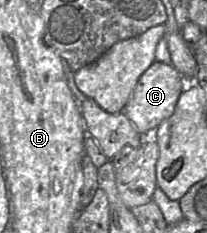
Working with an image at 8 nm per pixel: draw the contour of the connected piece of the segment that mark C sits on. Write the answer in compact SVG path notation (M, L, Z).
M154 61L140 76L126 103L123 113L142 136L151 138L156 129L174 113L178 99L186 86L186 80L171 63Z

